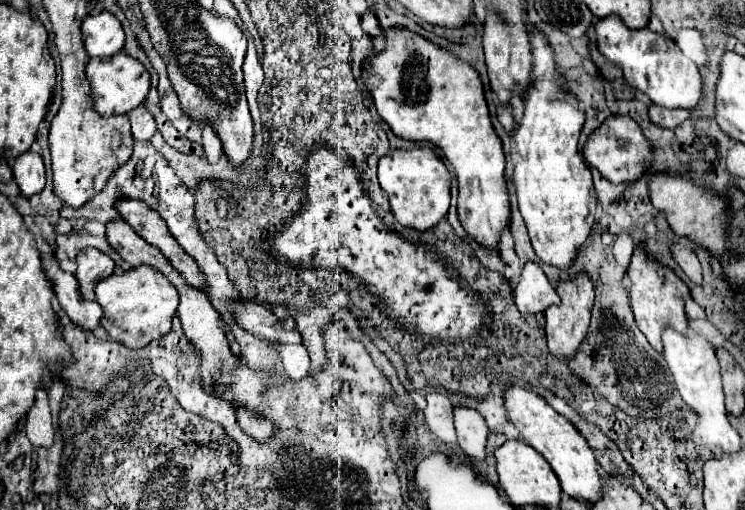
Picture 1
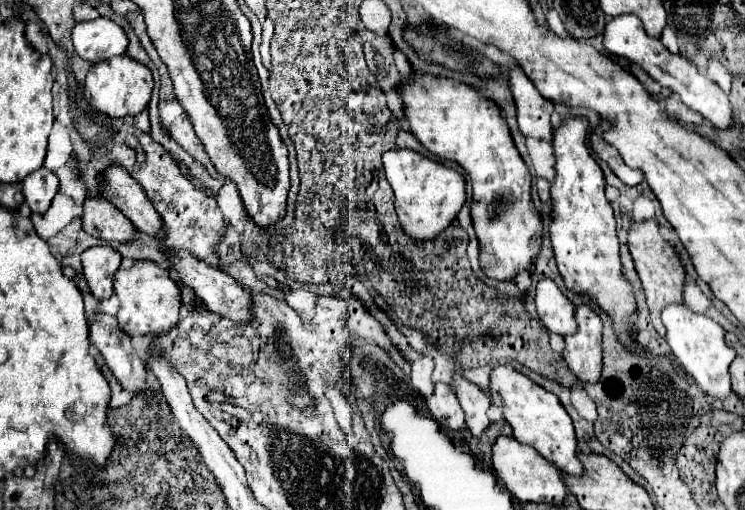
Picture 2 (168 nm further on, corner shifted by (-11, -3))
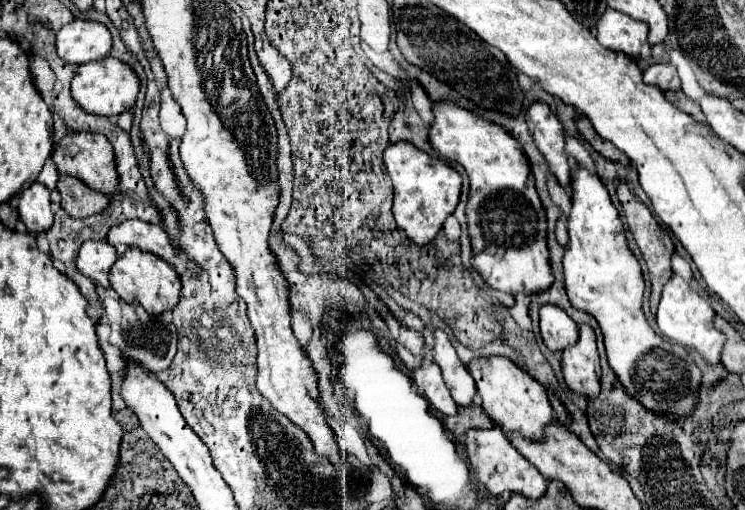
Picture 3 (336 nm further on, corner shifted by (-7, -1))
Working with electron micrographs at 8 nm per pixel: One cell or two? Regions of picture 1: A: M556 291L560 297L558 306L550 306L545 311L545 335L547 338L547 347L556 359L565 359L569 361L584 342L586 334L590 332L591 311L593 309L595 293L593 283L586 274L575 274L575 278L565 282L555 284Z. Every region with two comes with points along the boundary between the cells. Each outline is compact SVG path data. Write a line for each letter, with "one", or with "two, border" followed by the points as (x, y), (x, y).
A: one

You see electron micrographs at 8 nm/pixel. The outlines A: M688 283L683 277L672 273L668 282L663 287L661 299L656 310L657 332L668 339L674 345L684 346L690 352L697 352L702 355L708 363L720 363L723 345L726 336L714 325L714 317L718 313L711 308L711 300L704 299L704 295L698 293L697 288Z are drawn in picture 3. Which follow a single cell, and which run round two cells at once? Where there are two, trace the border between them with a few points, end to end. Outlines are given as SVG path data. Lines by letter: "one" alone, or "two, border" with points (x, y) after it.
A: one

